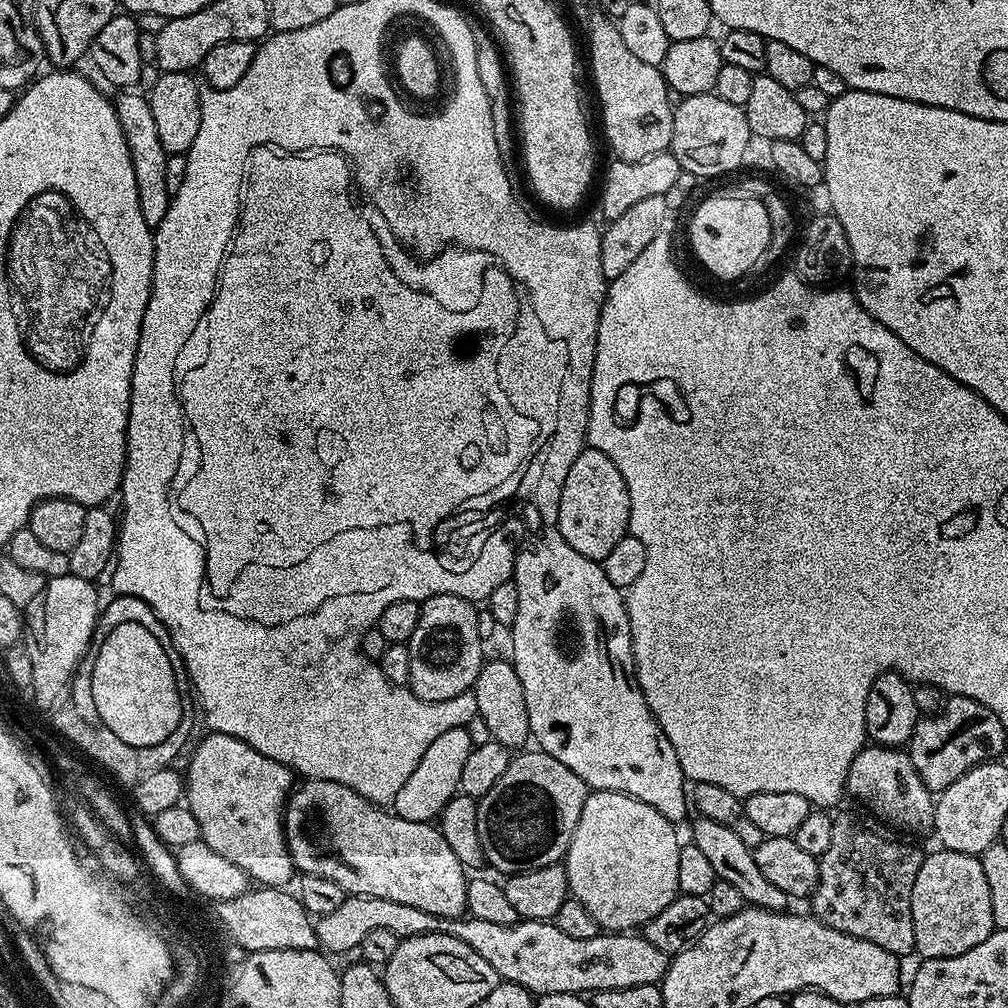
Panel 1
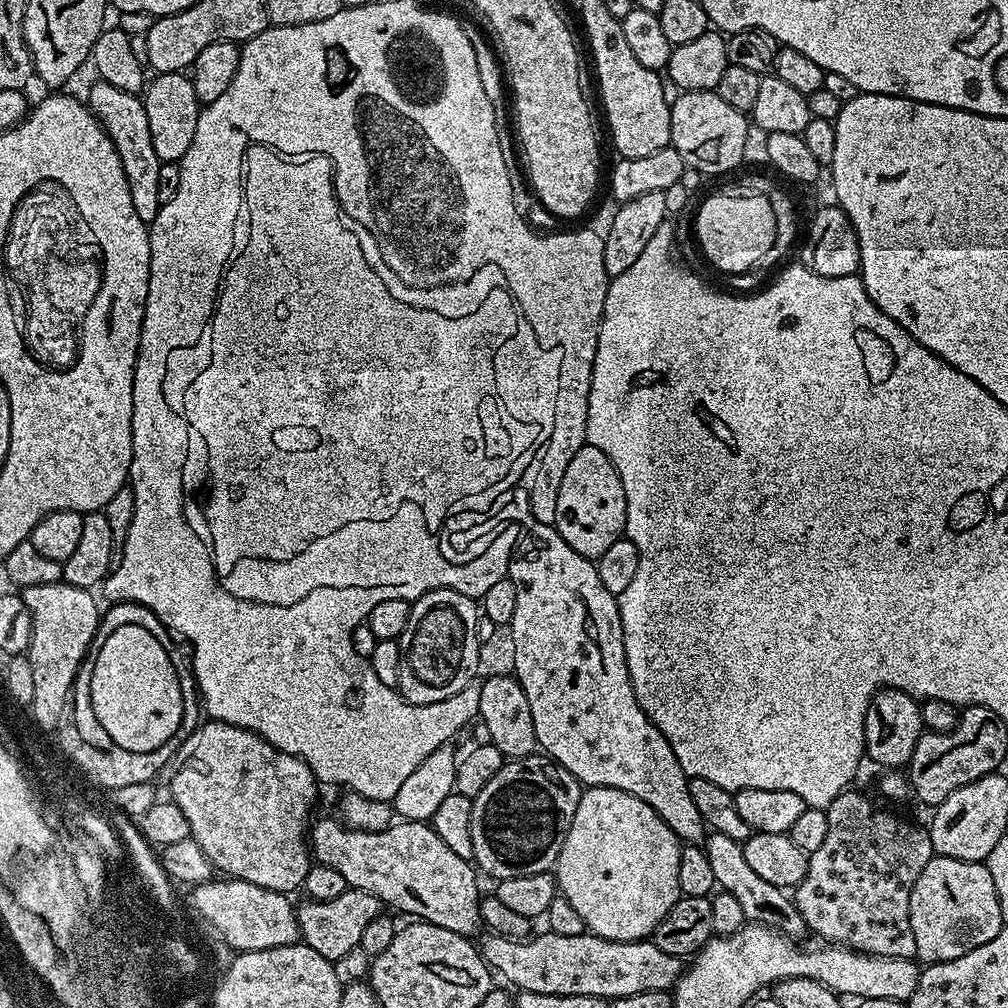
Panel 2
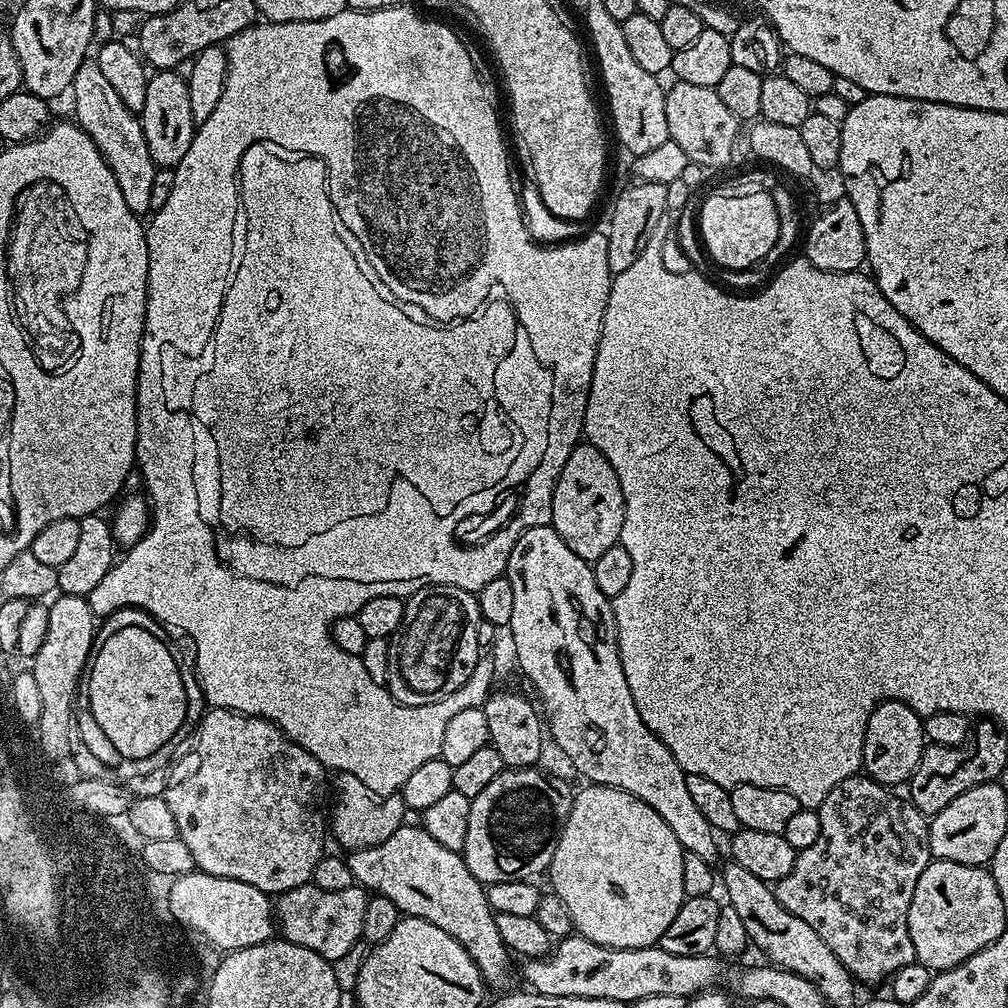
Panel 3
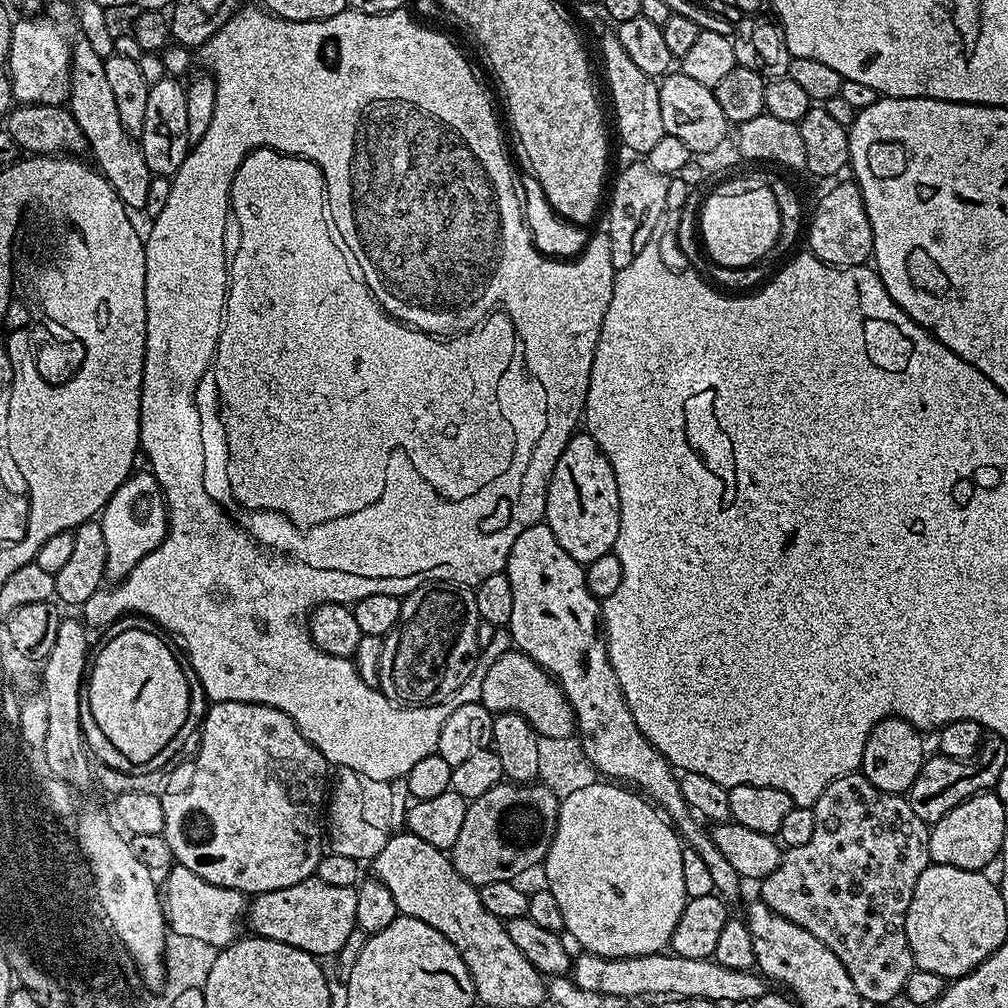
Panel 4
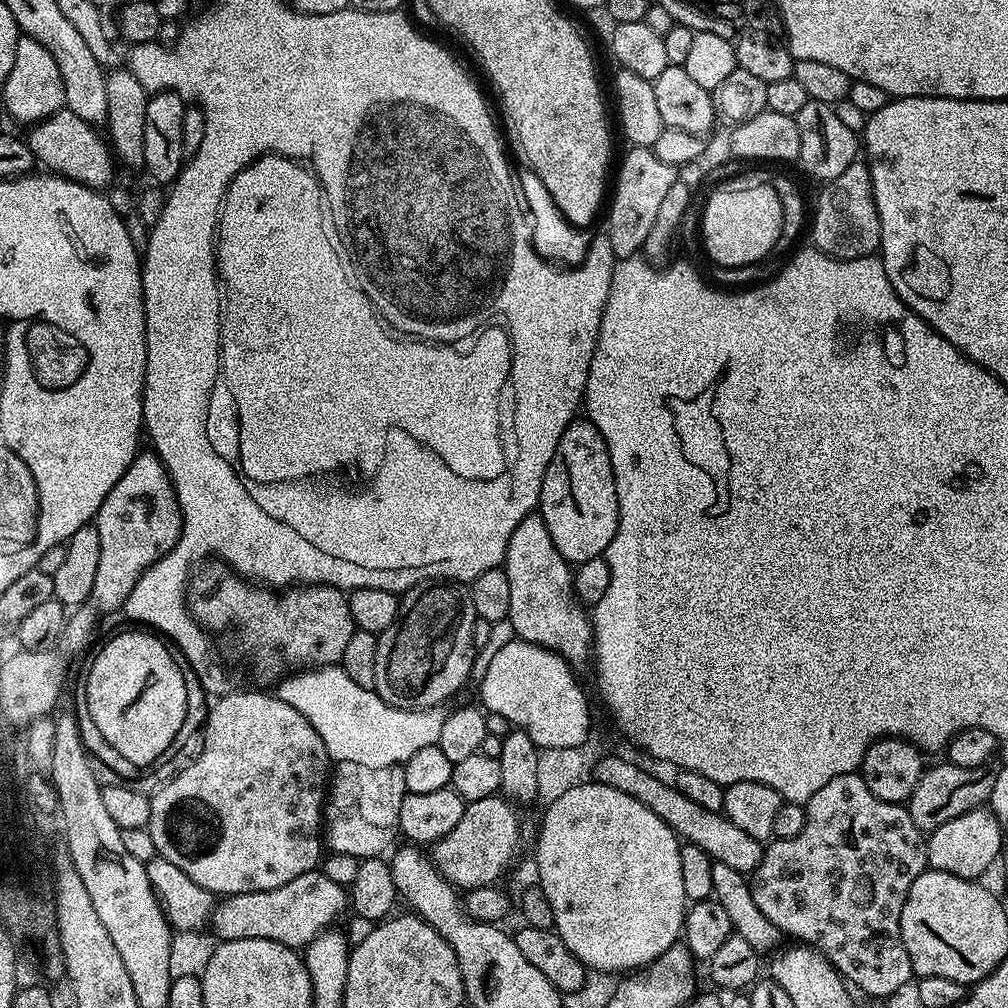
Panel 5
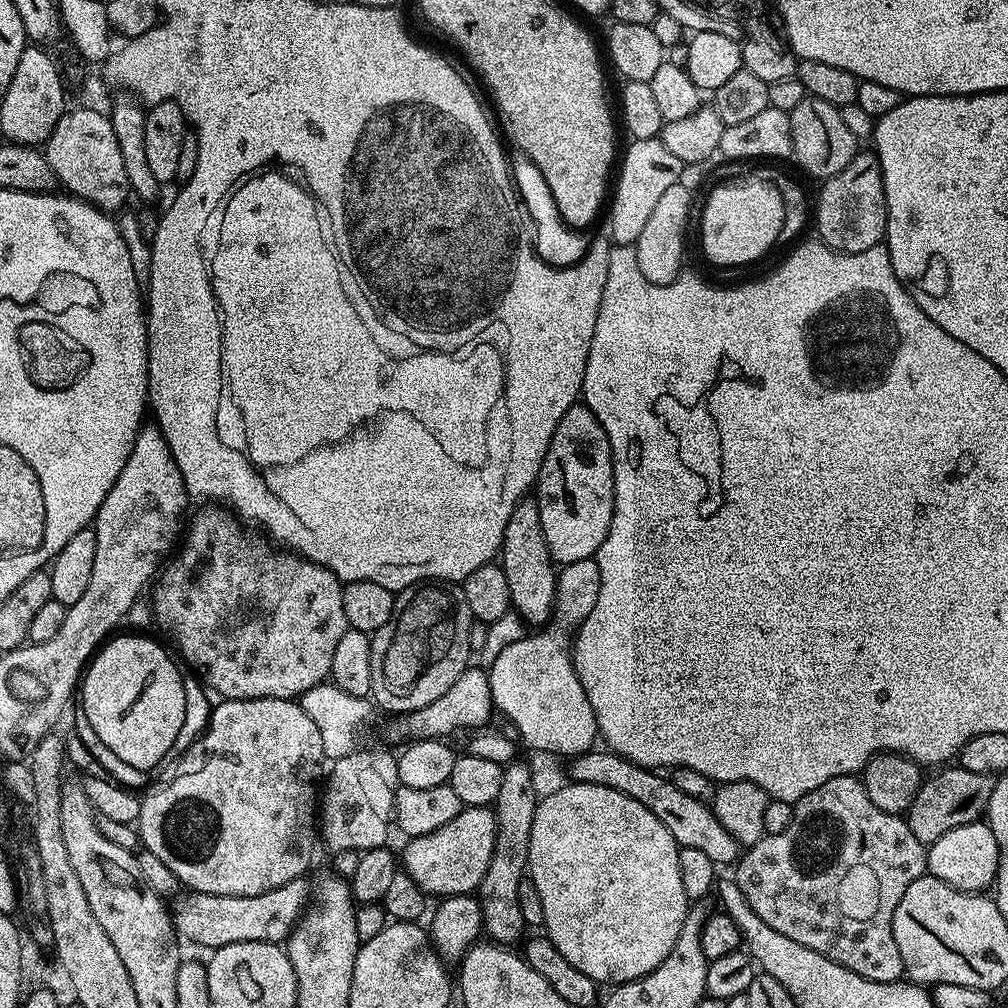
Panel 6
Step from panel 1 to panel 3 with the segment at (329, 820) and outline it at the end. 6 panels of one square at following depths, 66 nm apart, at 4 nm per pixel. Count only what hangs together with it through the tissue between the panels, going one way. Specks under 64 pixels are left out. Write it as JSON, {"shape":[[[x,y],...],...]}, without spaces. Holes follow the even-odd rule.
{"shape":[[[400,827],[380,845],[355,849],[347,862],[359,887],[390,898],[404,916],[422,918],[434,922],[438,930],[446,930],[474,958],[489,985],[507,974],[510,953],[502,942],[502,934],[498,934],[496,913],[488,905],[485,885],[470,874],[461,853],[434,842],[424,827]]]}

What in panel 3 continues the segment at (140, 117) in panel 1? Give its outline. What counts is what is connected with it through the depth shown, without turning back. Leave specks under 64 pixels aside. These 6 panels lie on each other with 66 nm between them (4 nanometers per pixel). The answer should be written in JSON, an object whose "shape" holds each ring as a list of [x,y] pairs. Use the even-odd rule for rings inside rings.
{"shape":[[[92,58],[85,59],[84,64],[78,66],[78,74],[74,74],[70,96],[73,96],[72,108],[76,111],[75,123],[79,124],[80,129],[91,138],[94,146],[98,146],[110,170],[114,170],[114,178],[118,181],[118,187],[122,189],[122,199],[126,202],[126,206],[130,206],[130,210],[136,216],[147,217],[152,212],[150,190],[154,187],[154,174],[157,166],[154,158],[150,158],[150,146],[146,146],[146,134],[140,125],[139,115],[132,112],[130,106],[122,102],[122,98],[118,98],[114,86],[110,86],[109,80],[103,76],[102,70],[98,70],[95,59]]]}

